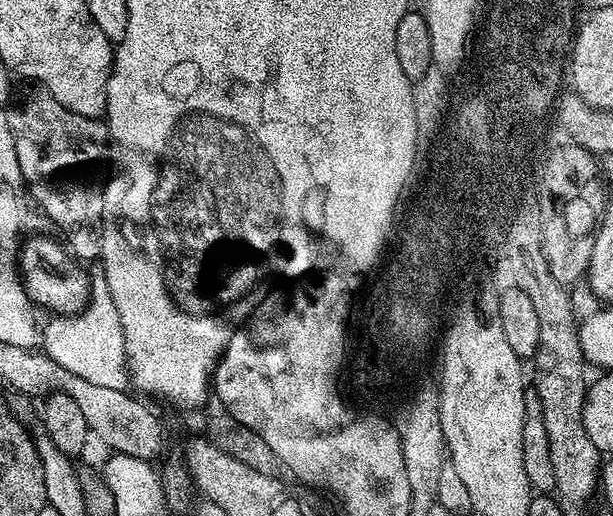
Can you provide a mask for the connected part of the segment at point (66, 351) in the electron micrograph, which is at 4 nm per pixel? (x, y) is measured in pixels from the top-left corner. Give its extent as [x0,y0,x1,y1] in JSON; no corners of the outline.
[40,264,130,390]

